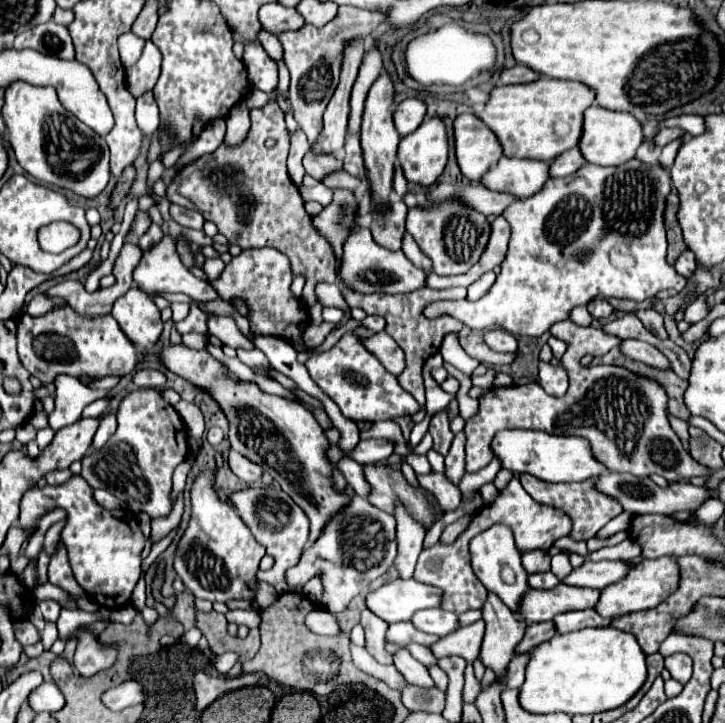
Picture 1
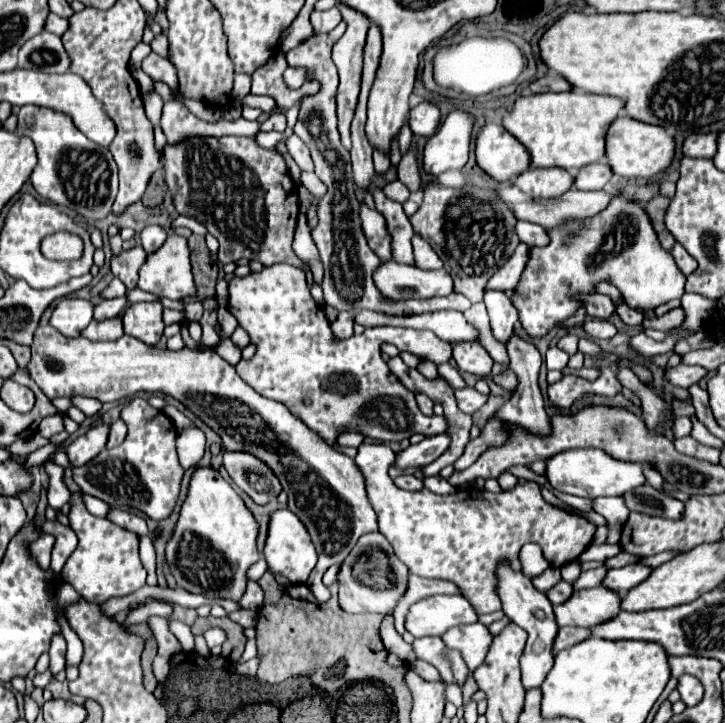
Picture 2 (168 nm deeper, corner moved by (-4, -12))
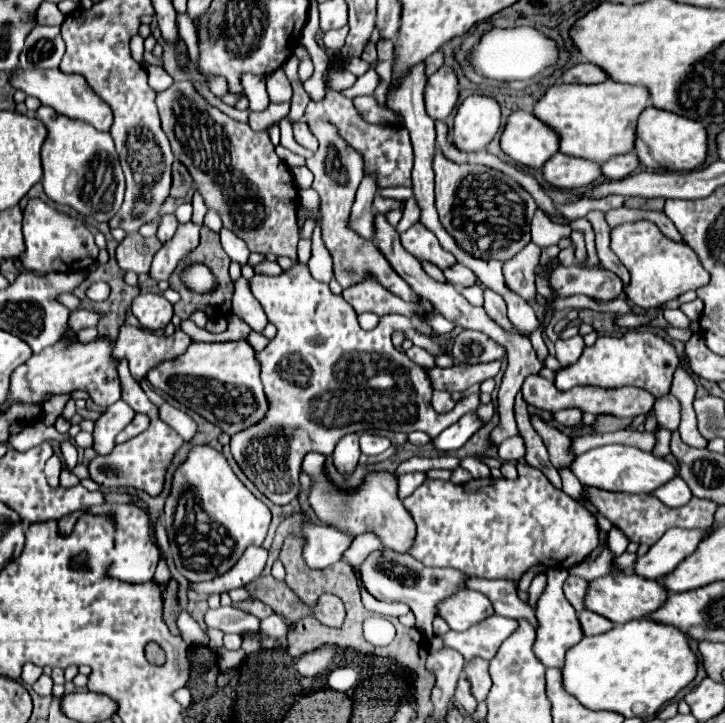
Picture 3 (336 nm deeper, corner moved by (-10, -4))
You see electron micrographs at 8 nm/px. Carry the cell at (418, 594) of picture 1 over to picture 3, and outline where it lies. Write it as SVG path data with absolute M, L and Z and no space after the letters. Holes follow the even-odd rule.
M468 588L458 590L438 604L438 616L452 630L466 630L492 614L494 610L490 600L480 592L470 592Z

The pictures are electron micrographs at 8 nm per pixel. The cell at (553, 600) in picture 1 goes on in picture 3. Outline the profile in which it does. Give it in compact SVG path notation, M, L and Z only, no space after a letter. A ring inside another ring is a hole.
M614 574L614 576L600 576L590 580L588 592L584 598L584 608L590 612L598 612L600 616L608 618L614 624L624 624L634 618L644 618L656 608L660 608L666 600L668 592L656 582L646 580L636 574Z

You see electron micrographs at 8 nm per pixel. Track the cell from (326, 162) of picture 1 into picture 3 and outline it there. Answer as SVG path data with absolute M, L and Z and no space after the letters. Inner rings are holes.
M296 122L296 124L294 124L294 140L296 140L300 146L312 150L312 152L318 148L318 142L314 140L314 136L312 136L312 132L308 130L306 122Z

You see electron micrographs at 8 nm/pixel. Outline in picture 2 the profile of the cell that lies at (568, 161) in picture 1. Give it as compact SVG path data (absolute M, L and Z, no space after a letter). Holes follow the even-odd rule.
M596 162L584 166L576 176L576 188L580 190L602 190L612 178L612 168L606 162Z

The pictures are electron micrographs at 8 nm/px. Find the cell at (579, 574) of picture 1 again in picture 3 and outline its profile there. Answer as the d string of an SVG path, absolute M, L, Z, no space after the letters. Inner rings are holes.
M668 530L650 550L636 560L634 574L644 578L662 578L676 568L676 564L688 556L690 550L708 534L708 530Z

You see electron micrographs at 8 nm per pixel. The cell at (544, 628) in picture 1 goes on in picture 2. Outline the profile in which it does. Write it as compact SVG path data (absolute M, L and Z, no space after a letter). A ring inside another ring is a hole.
M564 626L560 628L558 636L556 636L556 642L554 642L554 654L560 652L560 650L566 650L586 638L590 638L590 628L580 628L580 626Z

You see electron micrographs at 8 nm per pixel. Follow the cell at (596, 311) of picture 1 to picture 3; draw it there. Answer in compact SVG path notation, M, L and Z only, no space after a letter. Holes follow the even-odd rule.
M558 266L550 272L550 290L556 298L568 298L574 294L584 294L598 302L614 300L622 292L622 282L612 272L598 268L564 268Z

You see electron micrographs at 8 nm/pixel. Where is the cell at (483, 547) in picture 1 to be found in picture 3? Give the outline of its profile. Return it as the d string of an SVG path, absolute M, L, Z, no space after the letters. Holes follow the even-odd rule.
M548 568L548 584L534 608L538 628L536 628L536 642L534 642L532 650L534 650L536 658L542 660L542 664L546 668L560 668L564 664L566 650L572 648L574 644L578 644L578 640L582 640L582 630L578 628L576 610L572 608L572 604L566 600L564 592L562 592L562 584L566 578L568 578L568 570Z

